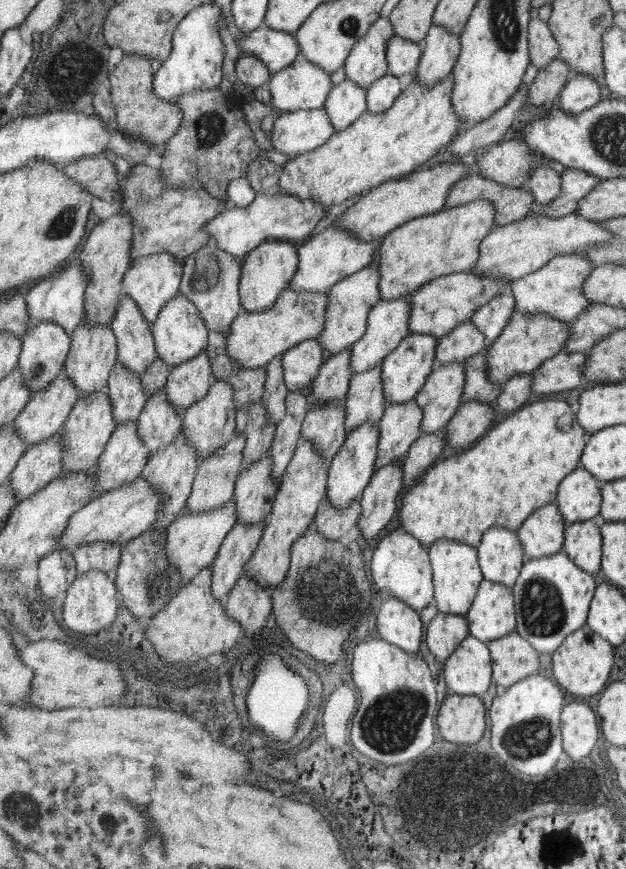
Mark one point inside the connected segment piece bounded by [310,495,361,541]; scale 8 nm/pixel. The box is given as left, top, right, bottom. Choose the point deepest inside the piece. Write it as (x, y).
(333, 523)

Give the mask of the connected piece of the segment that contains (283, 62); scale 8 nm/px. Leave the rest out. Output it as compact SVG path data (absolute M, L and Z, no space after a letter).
M263 24L253 32L240 35L240 56L257 56L270 72L288 68L300 56L300 44L292 33L272 30Z

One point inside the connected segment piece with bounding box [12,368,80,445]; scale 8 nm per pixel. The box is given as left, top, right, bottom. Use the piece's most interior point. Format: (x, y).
(46, 413)

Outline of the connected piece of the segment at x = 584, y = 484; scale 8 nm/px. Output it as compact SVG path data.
M584 468L573 471L574 474L570 473L570 478L562 482L562 490L557 494L557 506L566 522L571 524L596 516L601 512L600 502L603 502L598 479Z

